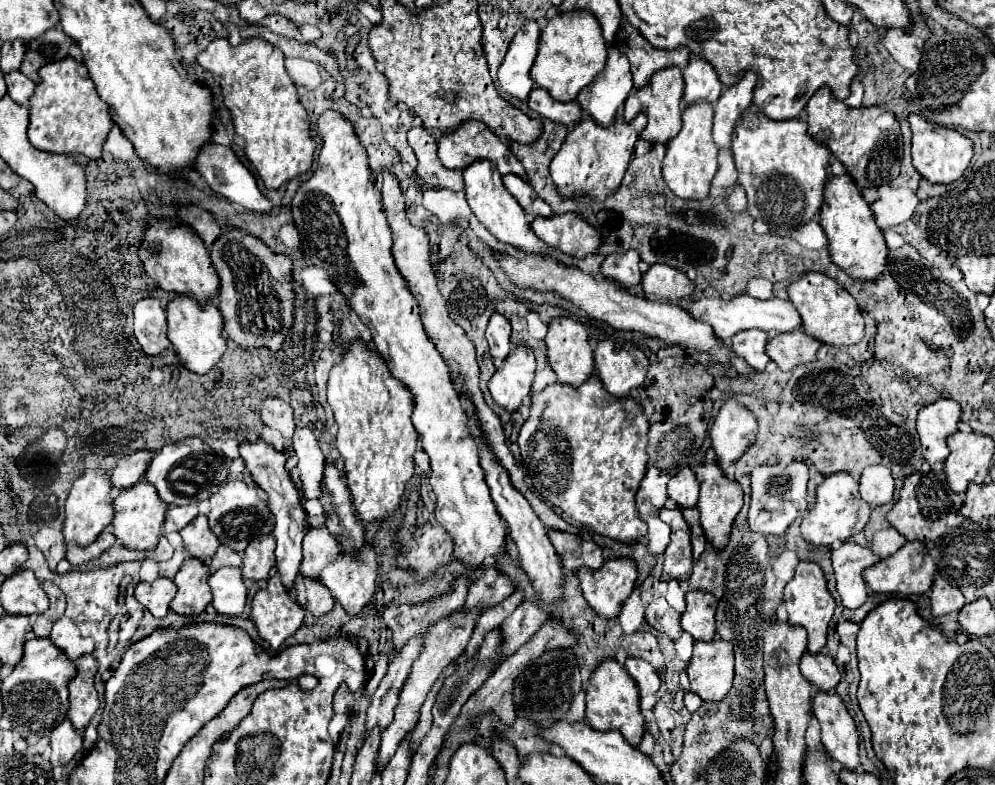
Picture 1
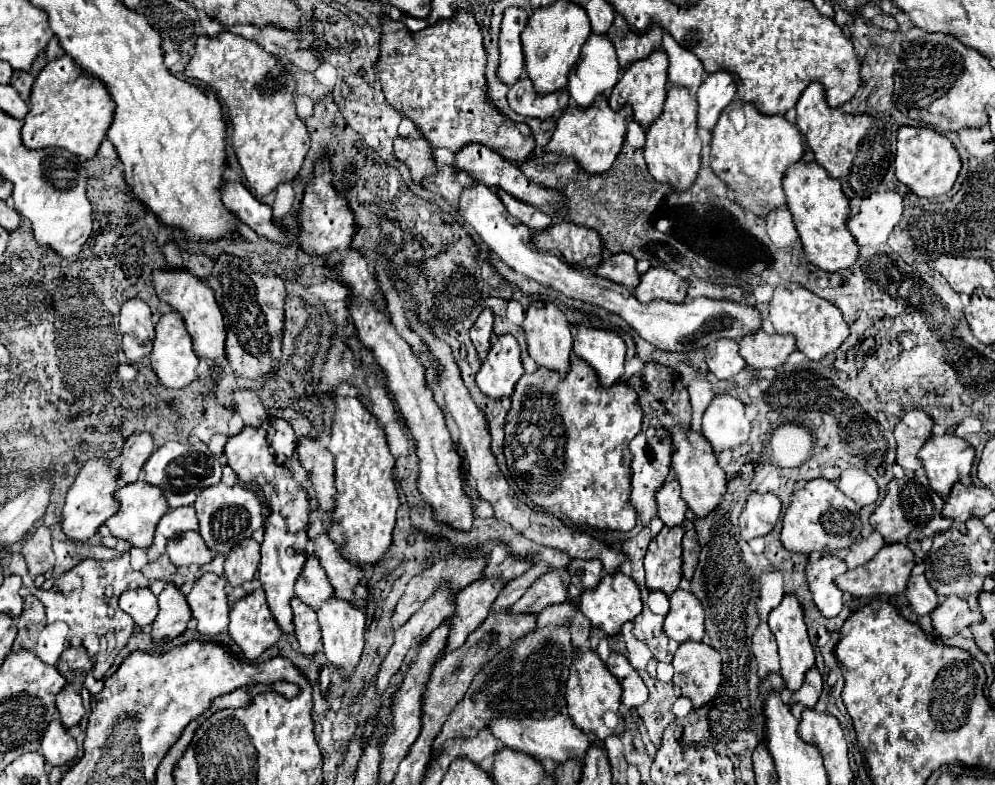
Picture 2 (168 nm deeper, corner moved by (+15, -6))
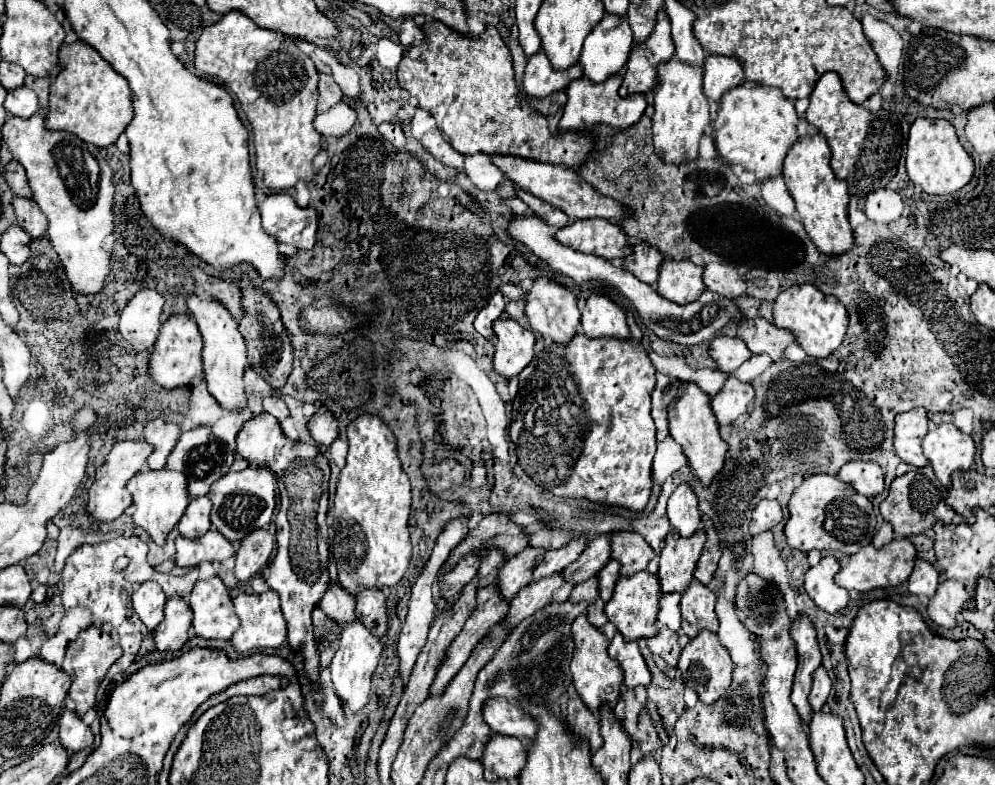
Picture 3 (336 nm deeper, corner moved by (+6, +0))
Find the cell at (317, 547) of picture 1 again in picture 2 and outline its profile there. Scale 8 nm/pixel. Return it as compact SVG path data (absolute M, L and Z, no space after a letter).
M309 555L303 573L295 583L295 595L313 611L319 611L319 607L333 597L333 587L317 557Z

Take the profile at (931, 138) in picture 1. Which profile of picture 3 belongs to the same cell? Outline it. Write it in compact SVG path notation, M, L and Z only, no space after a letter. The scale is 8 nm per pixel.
M918 117L908 135L908 153L906 153L906 171L908 179L918 185L928 195L948 195L962 189L974 173L974 161L960 145L954 127L944 119L922 119Z

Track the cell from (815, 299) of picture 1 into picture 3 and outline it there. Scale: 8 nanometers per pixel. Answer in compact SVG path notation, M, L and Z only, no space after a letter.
M802 283L792 285L778 295L778 299L774 301L774 325L790 329L810 357L828 357L832 351L838 349L846 335L848 311L834 295L824 295L814 285Z

